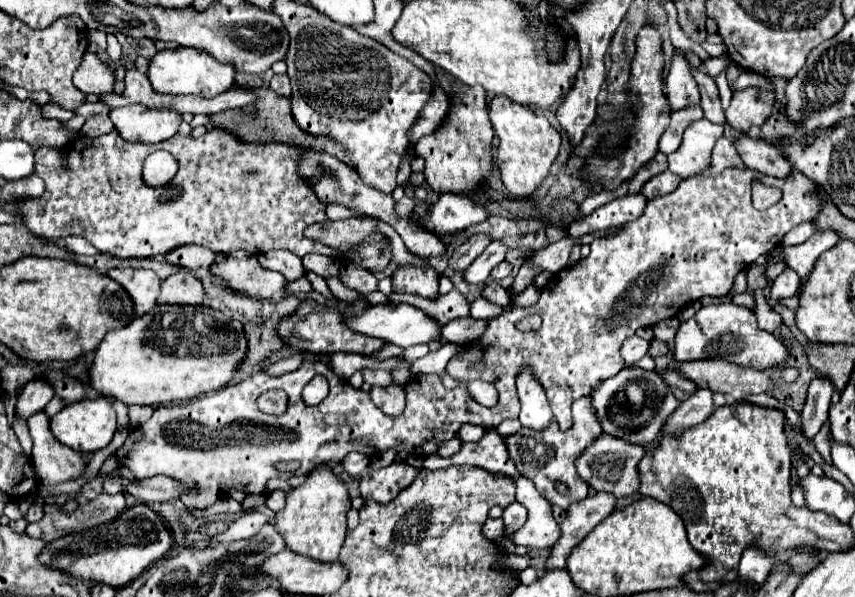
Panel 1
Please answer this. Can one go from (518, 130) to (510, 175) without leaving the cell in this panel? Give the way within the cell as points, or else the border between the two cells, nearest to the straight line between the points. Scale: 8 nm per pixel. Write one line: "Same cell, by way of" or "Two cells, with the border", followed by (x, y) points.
Same cell, by way of (515, 153)

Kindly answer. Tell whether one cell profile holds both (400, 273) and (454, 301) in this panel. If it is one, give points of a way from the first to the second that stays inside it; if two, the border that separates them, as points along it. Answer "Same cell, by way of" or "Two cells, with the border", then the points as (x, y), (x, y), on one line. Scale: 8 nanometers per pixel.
Two cells, with the border (392, 292), (397, 294), (414, 294), (429, 300), (435, 300), (440, 295)

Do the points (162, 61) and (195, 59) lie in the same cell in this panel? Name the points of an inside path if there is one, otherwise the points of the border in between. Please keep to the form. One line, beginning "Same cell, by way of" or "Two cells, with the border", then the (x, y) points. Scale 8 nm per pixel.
Same cell, by way of (180, 67)

